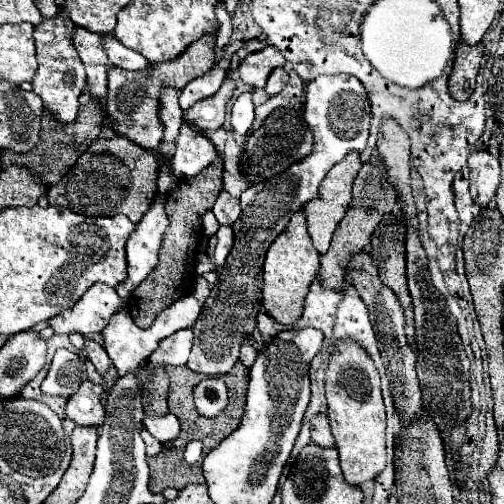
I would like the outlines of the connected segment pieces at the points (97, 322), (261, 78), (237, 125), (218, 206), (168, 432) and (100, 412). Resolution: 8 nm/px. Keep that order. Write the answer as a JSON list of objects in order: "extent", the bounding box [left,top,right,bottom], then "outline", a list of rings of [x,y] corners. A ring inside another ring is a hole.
[{"extent":[48,283,124,335],"outline":[[[94,283],[72,309],[56,315],[48,325],[56,335],[74,331],[84,335],[102,333],[102,327],[106,327],[110,317],[118,313],[122,305],[124,301],[118,297],[116,289],[106,287],[104,283]]]},{"extent":[238,47,284,89],"outline":[[[264,47],[260,51],[248,53],[238,67],[240,79],[250,85],[252,89],[264,87],[268,75],[272,73],[272,69],[276,67],[284,67],[284,57],[280,55],[280,51],[276,47]]]},{"extent":[230,91,254,135],"outline":[[[252,91],[242,93],[234,107],[232,107],[232,117],[230,117],[230,127],[238,135],[248,135],[252,123],[254,123],[254,103],[252,103]]]},{"extent":[212,191,240,225],"outline":[[[222,191],[212,207],[216,219],[220,221],[220,225],[232,225],[238,215],[240,215],[240,201],[236,197],[232,197],[228,191]]]},{"extent":[144,413,181,443],"outline":[[[170,413],[164,415],[164,417],[146,415],[146,417],[144,417],[144,425],[146,425],[146,429],[150,431],[150,435],[156,437],[160,443],[173,441],[181,431],[178,419],[176,419],[174,415],[170,415]]]},{"extent":[66,381,104,425],"outline":[[[90,381],[82,383],[80,389],[68,399],[66,415],[76,425],[102,425],[104,419],[104,407],[100,403],[102,391],[104,389],[100,385],[94,385]]]}]

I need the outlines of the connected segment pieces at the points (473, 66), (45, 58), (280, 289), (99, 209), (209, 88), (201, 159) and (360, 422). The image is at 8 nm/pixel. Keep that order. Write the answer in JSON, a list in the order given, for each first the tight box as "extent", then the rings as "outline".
[{"extent":[448,39,486,101],"outline":[[[462,39],[458,41],[454,69],[448,79],[450,93],[454,99],[466,101],[472,95],[472,91],[476,87],[476,75],[478,75],[484,51],[486,51],[484,43],[476,43],[476,47],[466,47],[466,43],[462,43]]]},{"extent":[34,11,86,125],"outline":[[[60,11],[58,17],[54,19],[44,19],[36,29],[34,29],[34,39],[36,39],[36,53],[38,53],[38,71],[34,75],[34,93],[42,97],[44,109],[54,117],[54,121],[62,125],[72,125],[76,115],[78,115],[78,99],[84,91],[86,85],[86,73],[84,65],[72,45],[72,33],[74,33],[74,23],[70,17]]]},{"extent":[262,209,320,325],"outline":[[[302,209],[292,215],[284,233],[280,237],[276,237],[276,241],[270,245],[266,259],[264,259],[262,305],[268,311],[268,315],[284,325],[298,321],[302,307],[304,307],[304,297],[308,293],[308,287],[318,275],[318,267],[320,267],[320,255],[314,249],[312,239],[308,235],[306,215]]]},{"extent":[46,137,158,223],"outline":[[[100,137],[78,157],[76,165],[60,179],[60,183],[48,189],[46,195],[50,205],[60,205],[80,215],[110,217],[122,213],[132,223],[138,223],[158,193],[156,179],[158,163],[152,153],[130,143],[126,137]]]},{"extent":[180,41,246,111],"outline":[[[234,41],[234,43],[230,43],[230,45],[226,47],[222,59],[210,69],[210,73],[206,73],[206,75],[190,81],[190,83],[180,91],[180,107],[182,107],[184,111],[190,109],[194,103],[202,101],[202,99],[206,99],[206,97],[212,97],[212,95],[220,89],[220,85],[222,85],[222,81],[224,81],[224,77],[226,77],[226,69],[228,69],[230,57],[232,57],[236,51],[240,51],[244,45],[246,45],[246,41]]]},{"extent":[170,119,220,177],"outline":[[[182,119],[176,153],[174,153],[174,159],[170,165],[172,173],[176,177],[194,177],[218,157],[220,155],[218,155],[214,143],[204,133],[200,133],[194,125],[190,125],[186,119]]]},{"extent":[326,341,386,485],"outline":[[[340,341],[336,353],[330,357],[326,369],[326,399],[328,419],[336,449],[340,453],[340,467],[348,485],[360,485],[376,479],[386,467],[386,411],[380,393],[380,375],[358,343]]]}]

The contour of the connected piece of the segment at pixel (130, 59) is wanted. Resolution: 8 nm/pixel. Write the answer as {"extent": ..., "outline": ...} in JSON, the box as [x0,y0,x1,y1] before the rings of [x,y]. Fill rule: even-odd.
{"extent":[100,33,148,69],"outline":[[[100,33],[100,39],[102,39],[102,47],[104,47],[112,65],[122,67],[122,69],[144,69],[144,67],[148,67],[148,61],[142,55],[124,47],[114,37],[114,33]]]}

